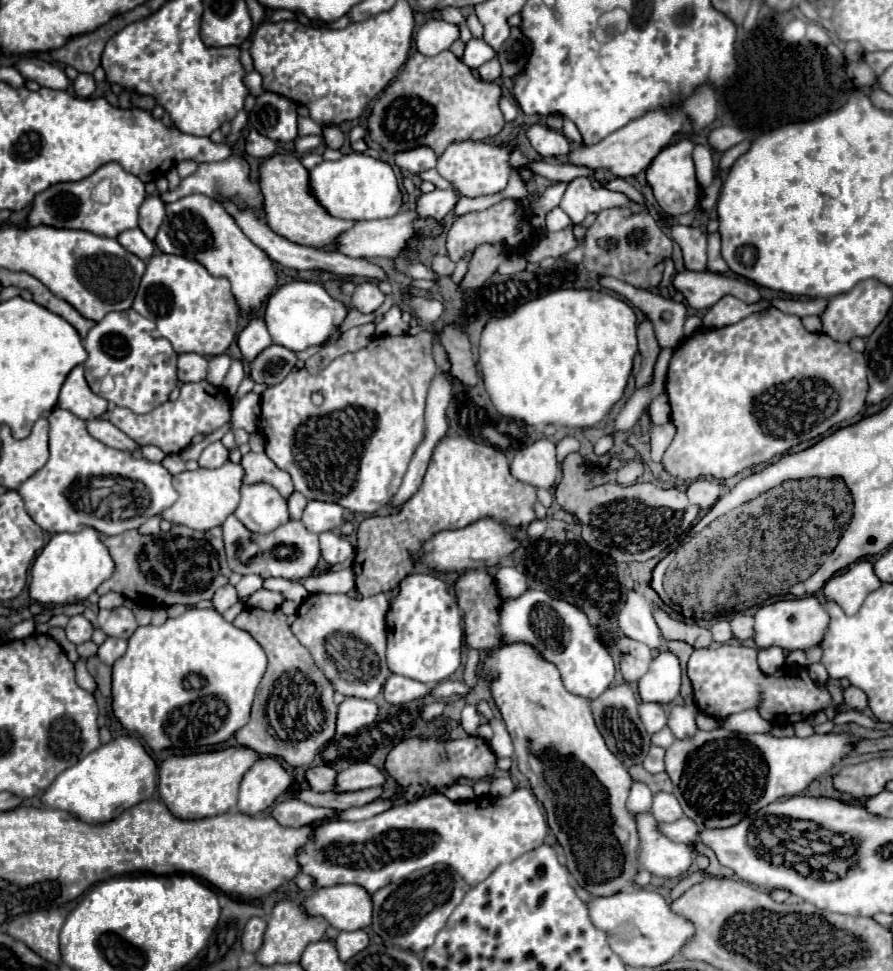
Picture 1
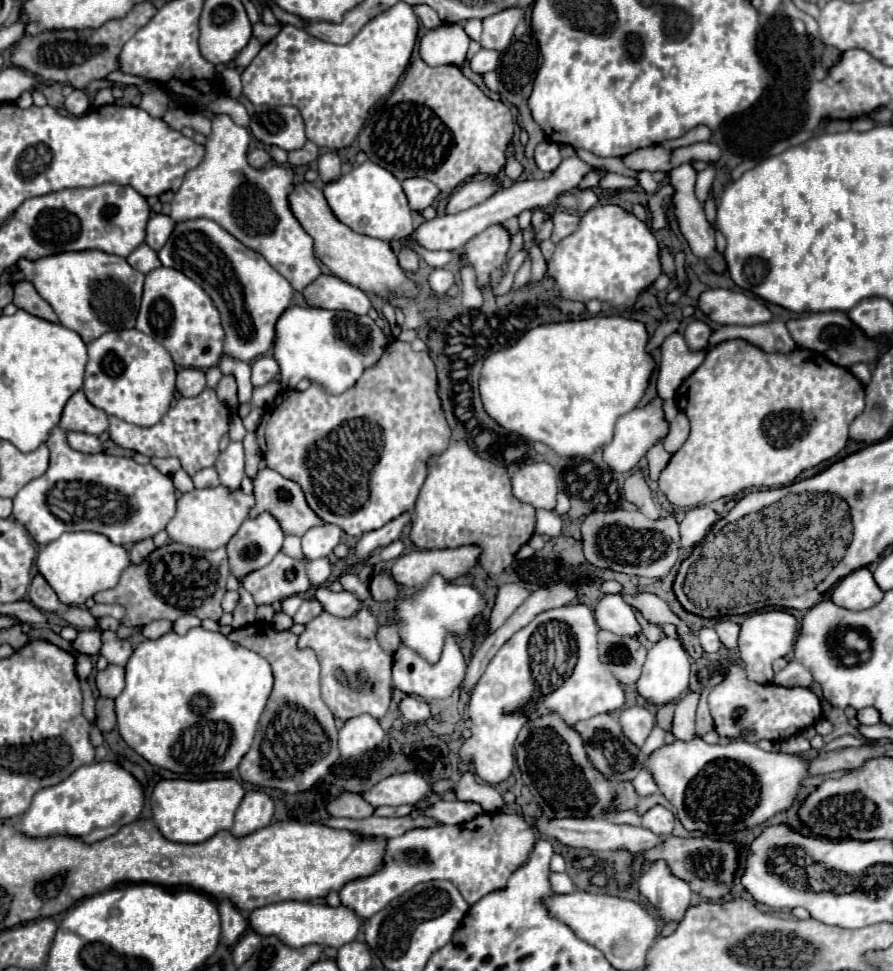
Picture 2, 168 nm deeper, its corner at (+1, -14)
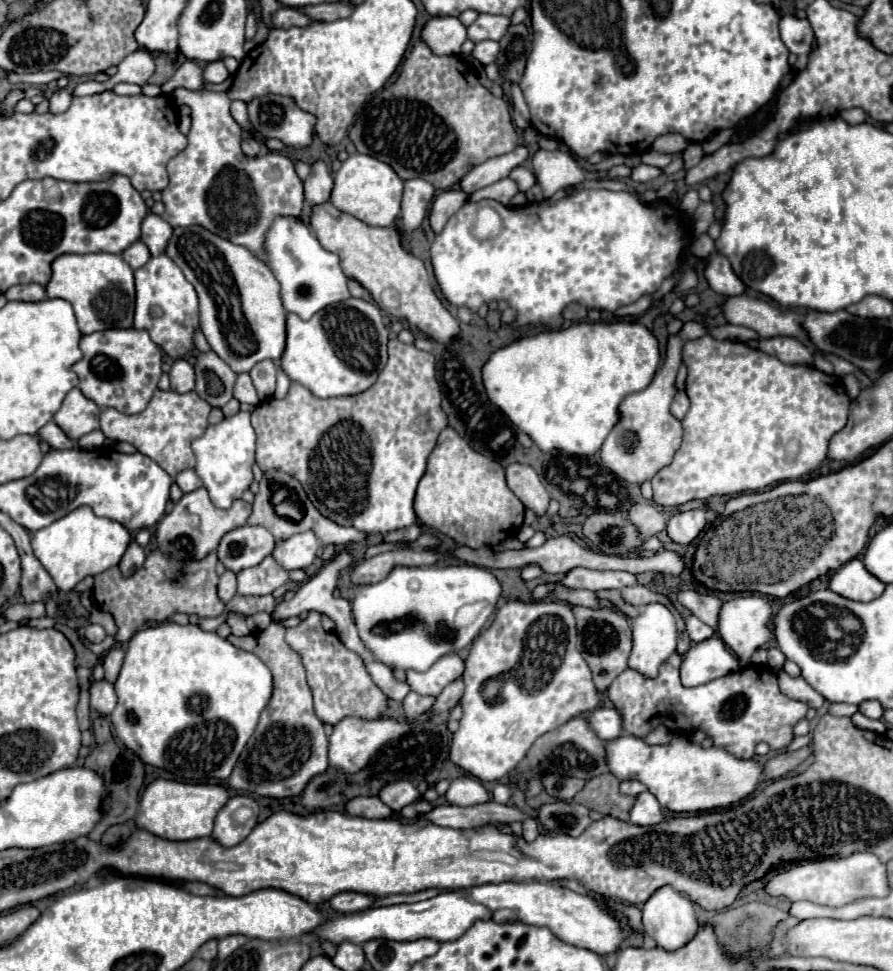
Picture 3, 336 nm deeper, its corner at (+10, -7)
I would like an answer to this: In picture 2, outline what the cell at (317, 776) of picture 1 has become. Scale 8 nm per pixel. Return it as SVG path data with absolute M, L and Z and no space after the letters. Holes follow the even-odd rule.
M345 792L339 798L333 798L327 804L327 810L335 818L355 818L355 820L361 820L361 818L373 816L375 806L369 806L369 802L365 802L359 794Z

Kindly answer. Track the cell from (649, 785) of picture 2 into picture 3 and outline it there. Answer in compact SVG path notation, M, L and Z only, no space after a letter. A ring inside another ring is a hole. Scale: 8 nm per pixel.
M628 779L628 781L622 781L620 783L620 791L626 793L626 795L640 795L642 791L646 791L646 787L640 783L640 781L634 781L634 779Z

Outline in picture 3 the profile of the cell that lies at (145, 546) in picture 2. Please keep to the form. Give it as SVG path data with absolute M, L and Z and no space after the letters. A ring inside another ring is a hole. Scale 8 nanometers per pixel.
M132 541L128 545L128 549L126 549L120 565L118 565L120 571L122 571L122 575L132 575L132 571L136 571L144 563L144 557L146 557L144 549L136 541Z

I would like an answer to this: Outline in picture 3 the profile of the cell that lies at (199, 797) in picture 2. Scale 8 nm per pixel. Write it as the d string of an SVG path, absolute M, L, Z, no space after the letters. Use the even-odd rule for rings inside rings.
M170 779L152 781L140 799L140 809L136 815L136 825L170 841L188 841L198 837L208 837L214 827L216 813L228 801L228 791L222 785L210 783L178 783Z

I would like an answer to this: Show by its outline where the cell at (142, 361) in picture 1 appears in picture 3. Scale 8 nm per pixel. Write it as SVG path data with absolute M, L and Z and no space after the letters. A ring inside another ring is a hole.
M106 329L84 335L80 341L84 357L72 365L72 371L80 379L80 391L94 401L98 407L114 407L126 415L136 415L144 411L148 399L152 399L162 377L162 351L150 341L148 331L128 329Z

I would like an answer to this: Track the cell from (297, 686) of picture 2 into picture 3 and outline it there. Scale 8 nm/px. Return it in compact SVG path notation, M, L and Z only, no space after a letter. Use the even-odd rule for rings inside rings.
M270 623L264 631L250 633L244 637L228 635L228 641L244 651L258 655L274 675L274 691L264 707L256 731L246 743L240 759L228 779L232 789L250 791L266 797L294 797L300 795L306 783L326 771L328 767L328 737L324 723L316 717L312 705L312 691L306 683L306 671L300 655L286 643L284 627Z

